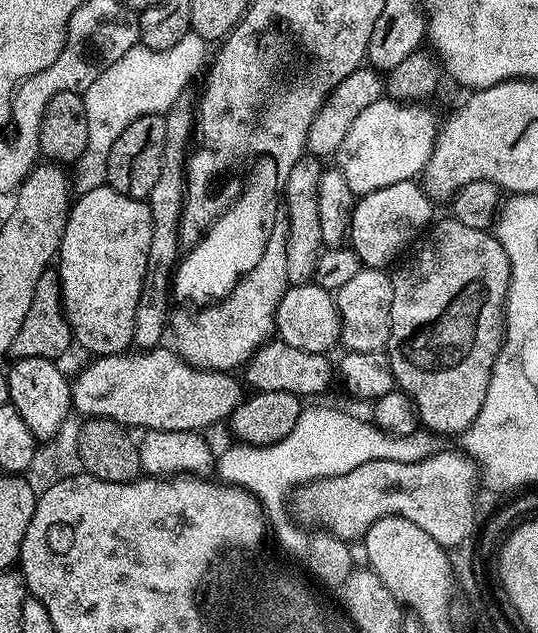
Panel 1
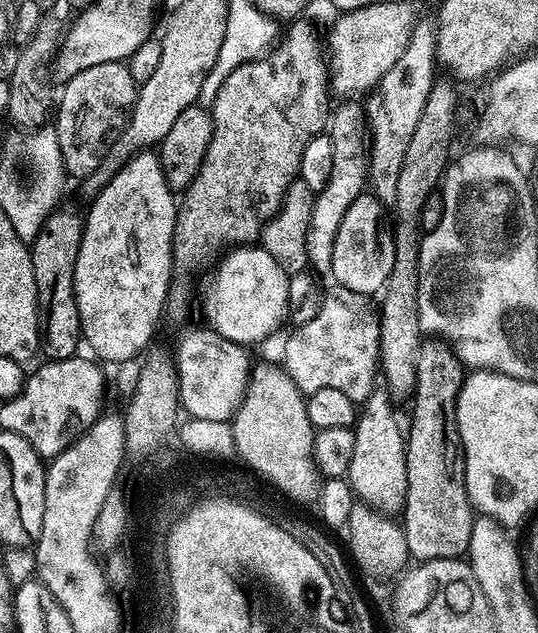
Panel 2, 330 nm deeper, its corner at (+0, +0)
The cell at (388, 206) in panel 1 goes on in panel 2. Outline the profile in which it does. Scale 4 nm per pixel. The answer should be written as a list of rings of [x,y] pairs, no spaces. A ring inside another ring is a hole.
[[[365,192],[350,204],[342,223],[338,228],[338,235],[334,240],[333,261],[330,276],[339,287],[362,293],[367,296],[379,293],[388,282],[390,270],[393,269],[394,242],[391,237],[380,238],[382,228],[383,207],[371,193]]]

